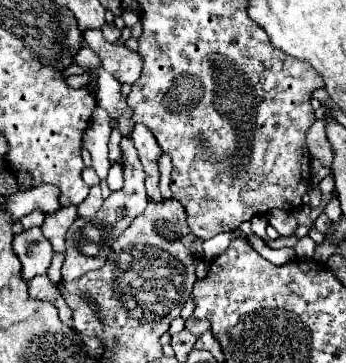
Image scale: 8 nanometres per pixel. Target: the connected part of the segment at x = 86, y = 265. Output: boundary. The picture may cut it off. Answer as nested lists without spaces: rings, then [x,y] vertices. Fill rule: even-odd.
[[[122,138],[120,146],[122,146],[122,154],[124,154],[124,188],[118,192],[112,192],[104,200],[100,212],[94,218],[76,218],[76,222],[70,226],[70,230],[66,234],[66,260],[62,266],[64,280],[76,280],[84,272],[100,268],[106,262],[106,254],[108,254],[108,250],[104,250],[104,248],[108,248],[112,238],[120,236],[120,232],[126,230],[128,224],[140,212],[144,212],[144,208],[148,204],[146,188],[144,188],[144,170],[136,156],[136,148],[130,138]]]

